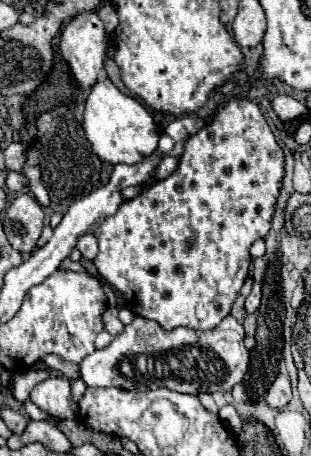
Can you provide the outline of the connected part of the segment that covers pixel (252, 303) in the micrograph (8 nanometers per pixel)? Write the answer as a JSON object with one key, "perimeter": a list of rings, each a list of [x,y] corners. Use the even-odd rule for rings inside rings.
{"perimeter":[[[254,282],[252,292],[250,292],[250,294],[248,294],[248,298],[246,298],[246,312],[248,312],[248,314],[258,312],[260,300],[262,300],[262,284],[260,284],[260,282]]]}

